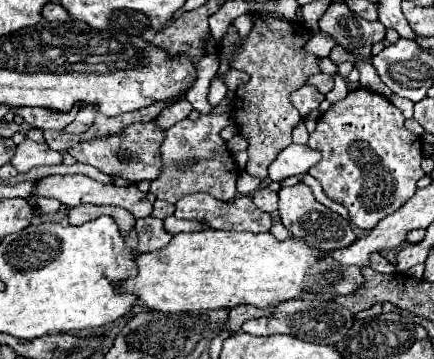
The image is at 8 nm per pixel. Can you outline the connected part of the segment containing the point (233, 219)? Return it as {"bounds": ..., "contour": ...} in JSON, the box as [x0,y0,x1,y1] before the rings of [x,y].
{"bounds":[175,193,271,233],"contour":[[[193,193],[175,203],[175,217],[177,219],[199,219],[207,223],[211,229],[229,229],[229,231],[251,231],[251,233],[265,233],[271,229],[271,215],[259,211],[253,205],[251,197],[237,197],[231,203],[223,203],[207,193]]]}

